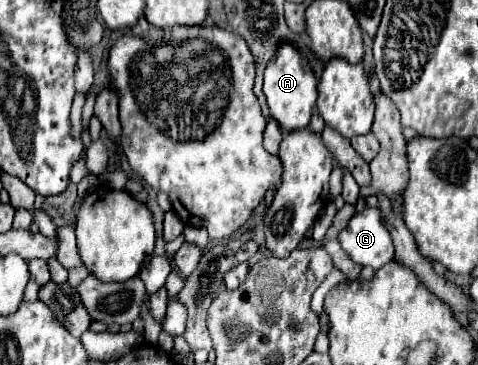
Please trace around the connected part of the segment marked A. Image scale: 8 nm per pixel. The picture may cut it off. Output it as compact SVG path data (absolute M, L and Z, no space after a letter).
M282 45L274 59L274 67L266 67L264 71L264 95L270 107L270 115L278 121L284 131L304 129L310 123L312 109L316 105L316 77L308 65L304 65L304 57L292 45Z

